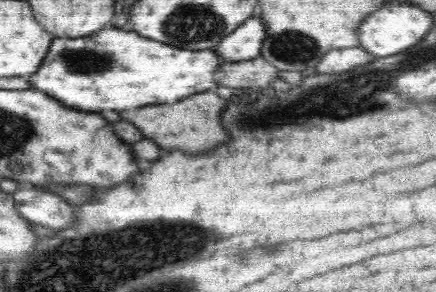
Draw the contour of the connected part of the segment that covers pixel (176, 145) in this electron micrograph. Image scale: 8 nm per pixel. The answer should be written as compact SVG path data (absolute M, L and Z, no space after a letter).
M211 90L186 96L180 102L160 103L156 106L120 110L120 120L131 122L142 130L146 138L152 138L162 150L184 150L184 152L204 152L212 146L220 146L224 142L226 130L220 126L220 110L224 110L226 99Z

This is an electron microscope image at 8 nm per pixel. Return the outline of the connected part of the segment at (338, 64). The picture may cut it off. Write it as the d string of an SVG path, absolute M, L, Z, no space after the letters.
M362 47L340 48L328 50L317 63L316 70L322 74L342 74L354 70L356 66L374 62L376 58L372 53Z

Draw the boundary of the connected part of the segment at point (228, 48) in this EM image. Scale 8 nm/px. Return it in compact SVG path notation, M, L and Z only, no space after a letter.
M260 16L249 18L237 26L232 34L221 40L216 48L216 53L225 61L230 62L258 58L266 34L266 24Z

